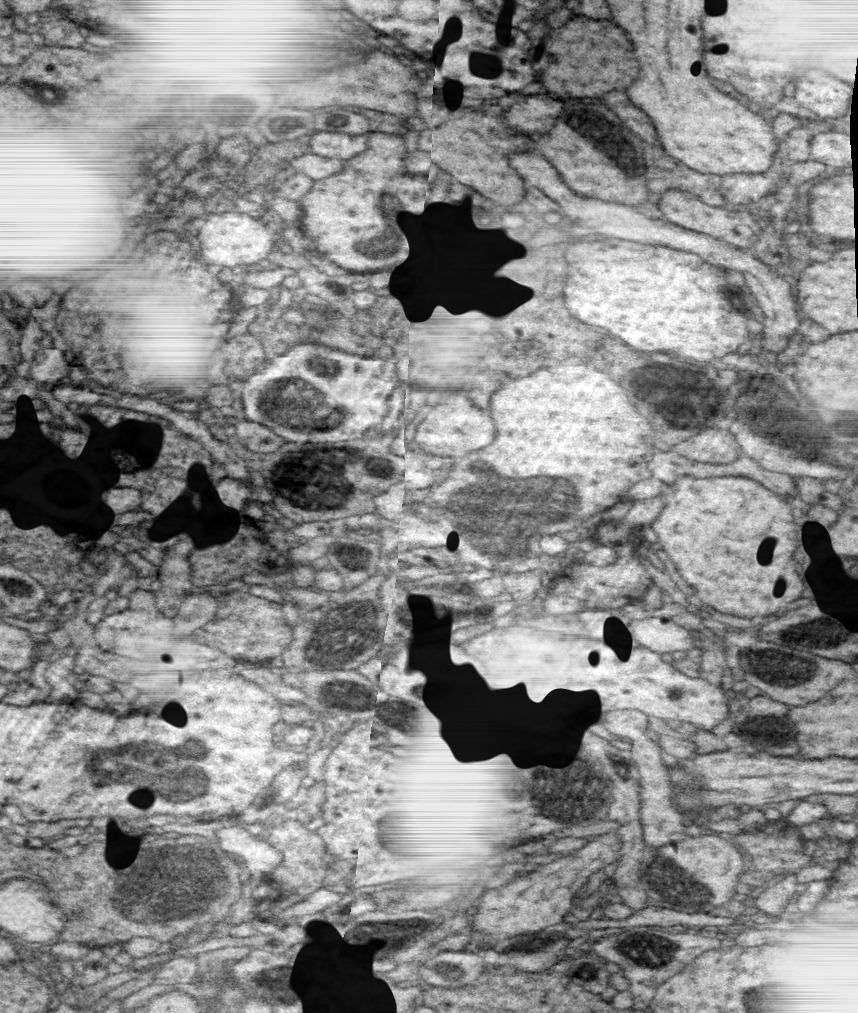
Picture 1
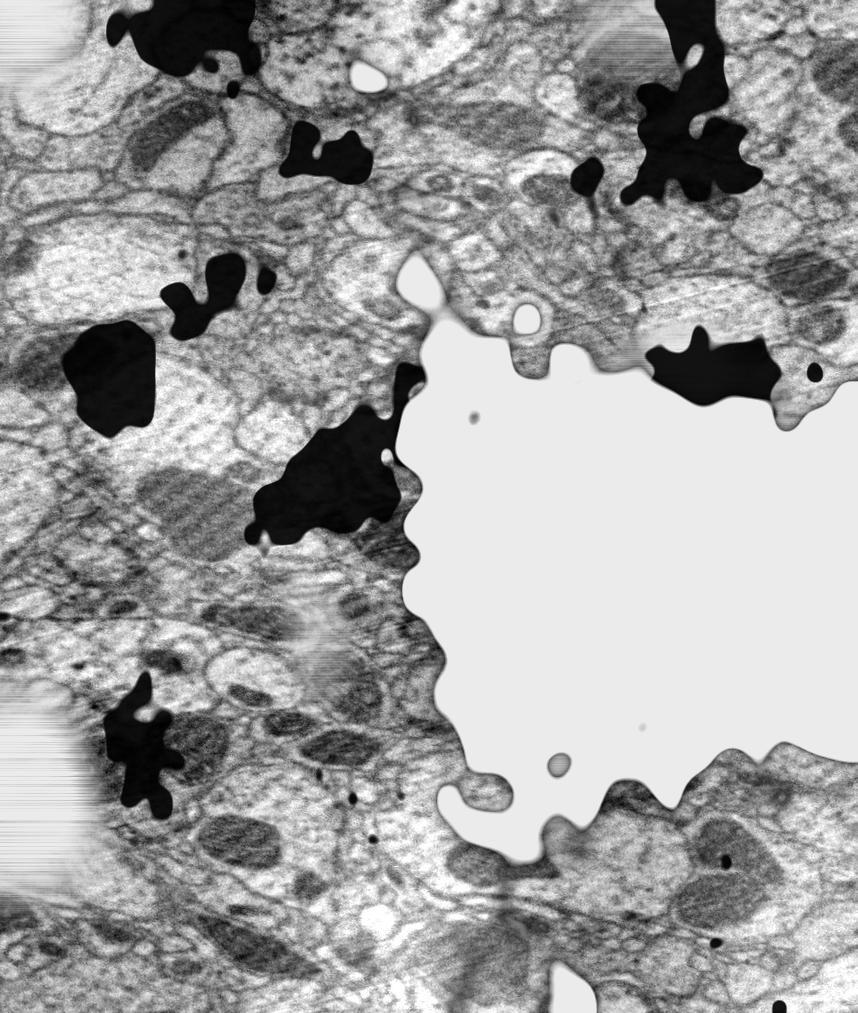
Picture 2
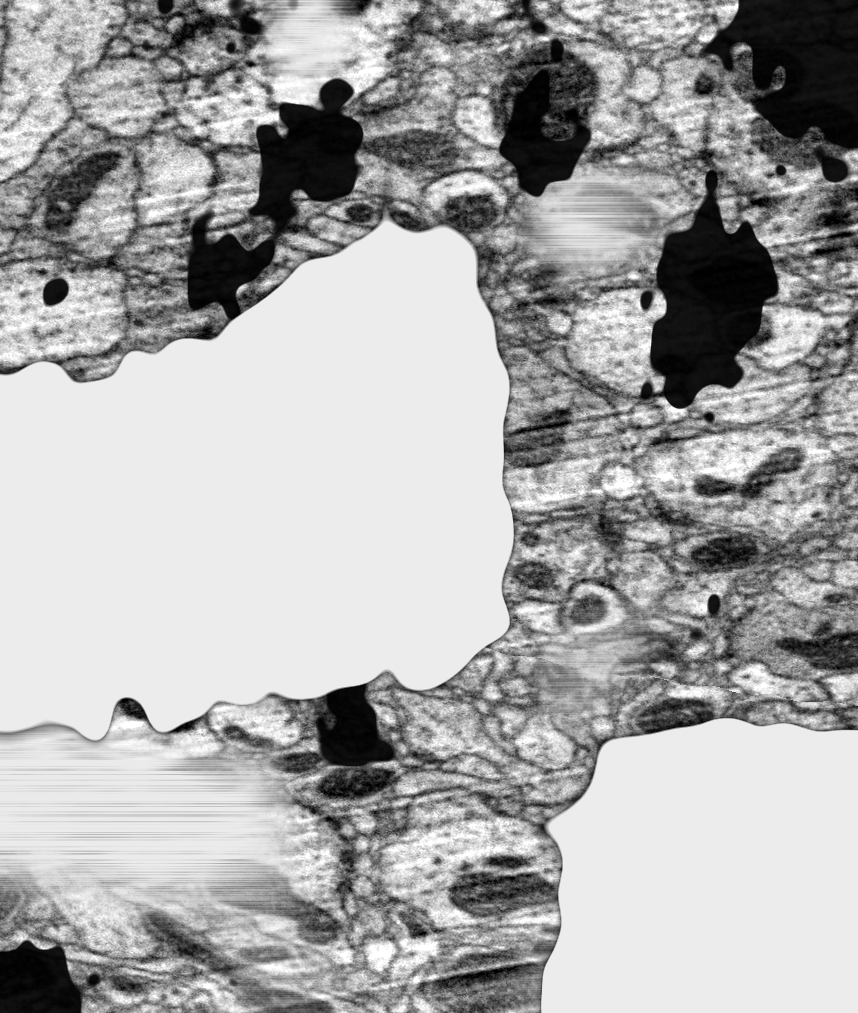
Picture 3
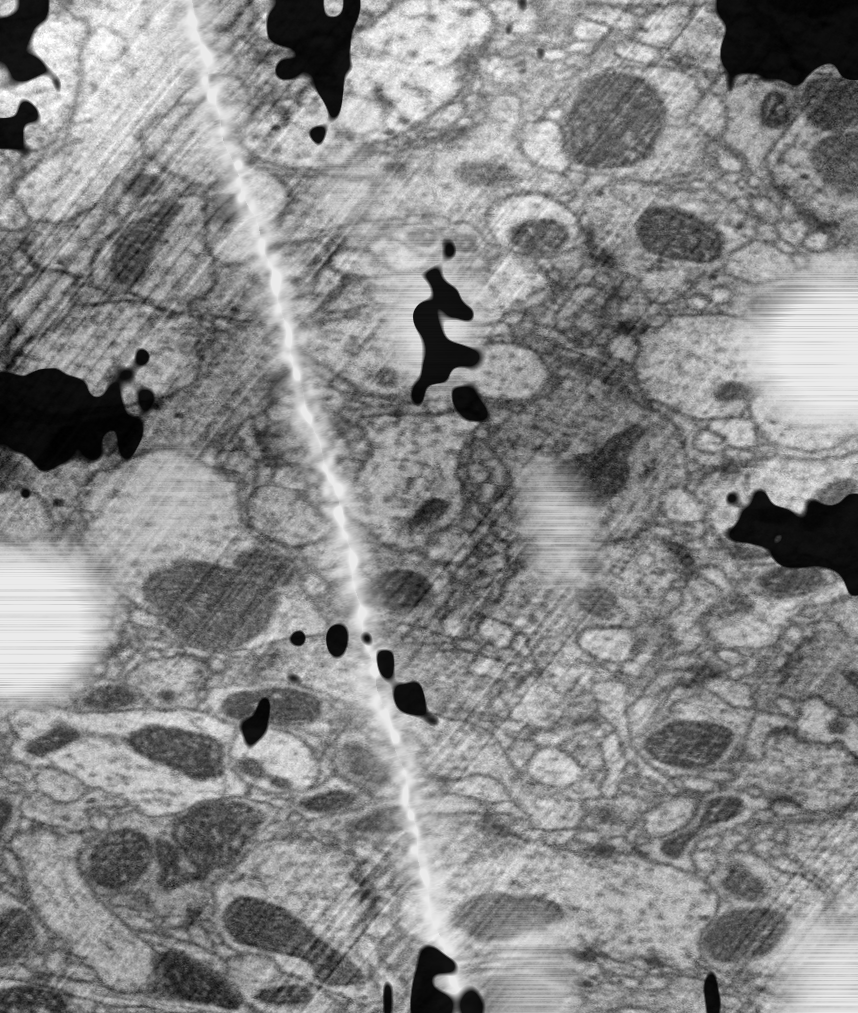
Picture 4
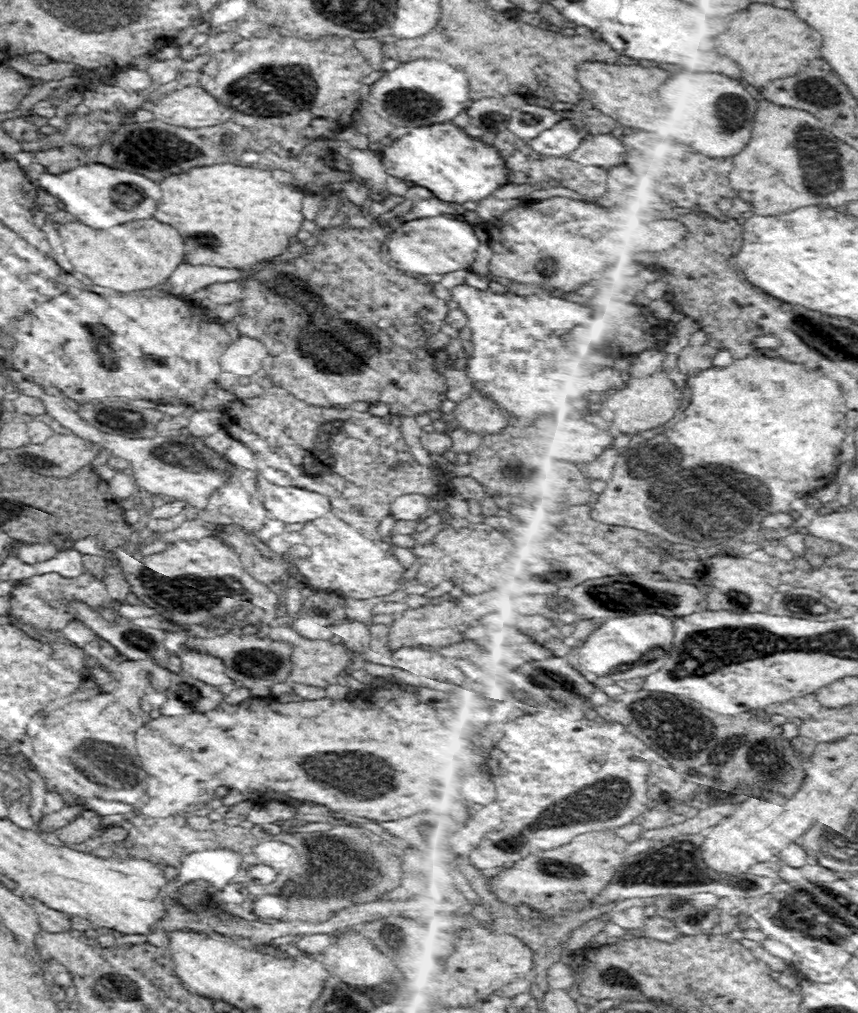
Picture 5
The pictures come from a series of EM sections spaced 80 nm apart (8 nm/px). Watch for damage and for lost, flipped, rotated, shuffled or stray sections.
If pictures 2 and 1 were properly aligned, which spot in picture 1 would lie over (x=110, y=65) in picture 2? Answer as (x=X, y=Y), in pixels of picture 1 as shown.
(x=680, y=93)

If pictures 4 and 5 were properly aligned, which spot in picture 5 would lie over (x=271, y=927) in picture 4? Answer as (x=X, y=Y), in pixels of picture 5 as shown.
(x=583, y=804)

